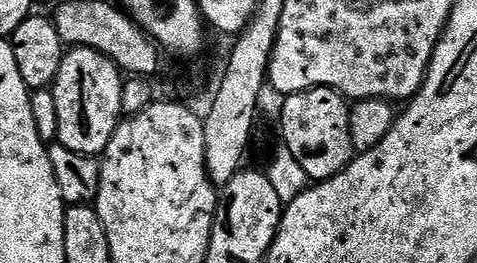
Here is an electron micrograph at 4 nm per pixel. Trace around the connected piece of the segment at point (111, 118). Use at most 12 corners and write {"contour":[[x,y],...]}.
{"contour":[[68,48],[50,86],[58,144],[98,158],[124,116],[124,74]]}

